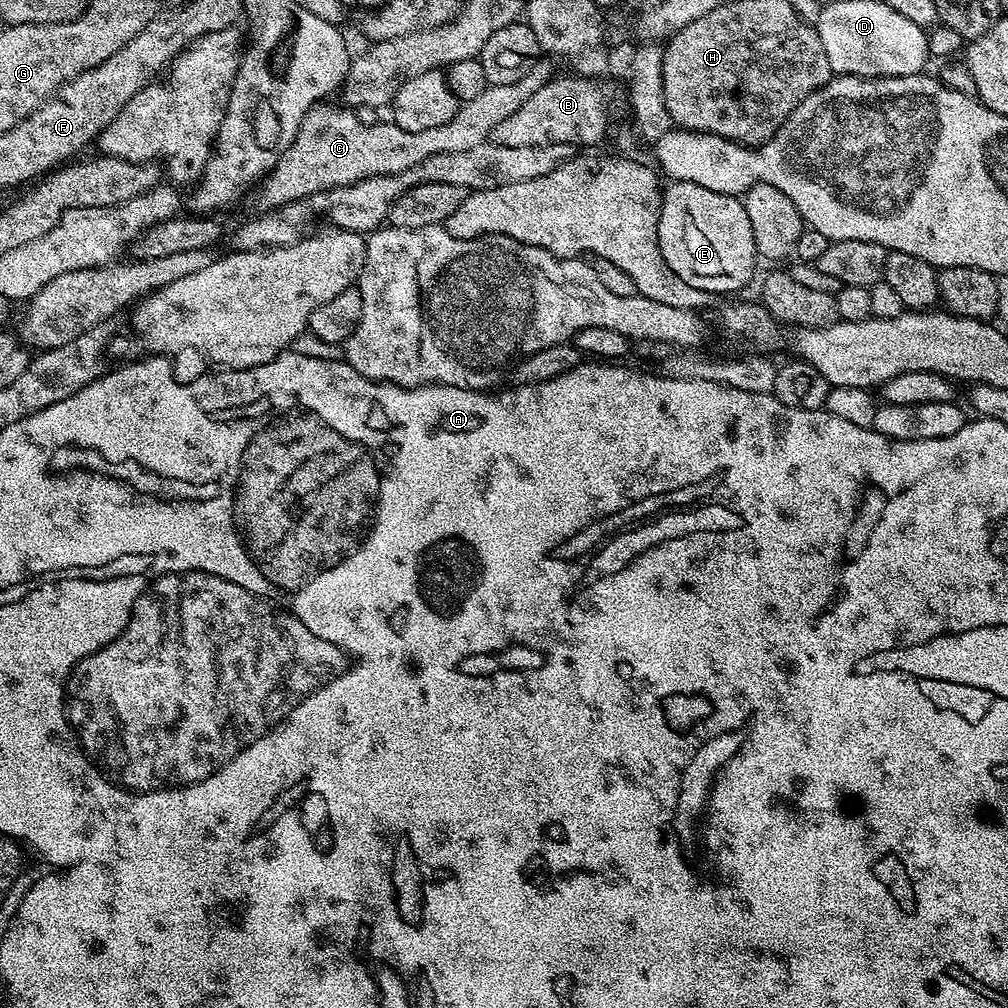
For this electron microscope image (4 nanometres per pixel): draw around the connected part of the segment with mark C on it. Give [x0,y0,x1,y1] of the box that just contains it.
[264,102,375,204]

